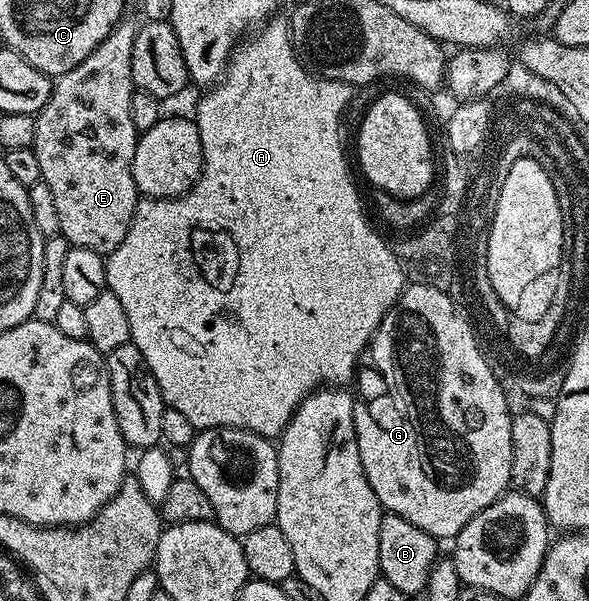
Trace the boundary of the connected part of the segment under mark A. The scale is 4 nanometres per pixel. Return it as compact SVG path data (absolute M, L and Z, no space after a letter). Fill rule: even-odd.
M271 18L257 32L259 35L255 39L247 38L235 46L224 74L199 101L198 112L193 112L192 118L198 124L202 142L201 177L189 191L174 199L139 198L120 245L105 256L107 288L116 293L120 305L124 305L130 342L140 349L146 369L160 389L163 404L176 409L176 413L184 413L195 429L239 427L271 441L281 436L296 408L311 393L327 385L346 385L354 375L358 354L369 348L376 329L394 307L395 298L404 290L404 276L400 265L395 262L395 248L386 247L385 241L366 220L358 187L350 176L350 167L342 152L342 131L338 126L350 103L351 84L311 74L290 44L287 20L278 18Z

